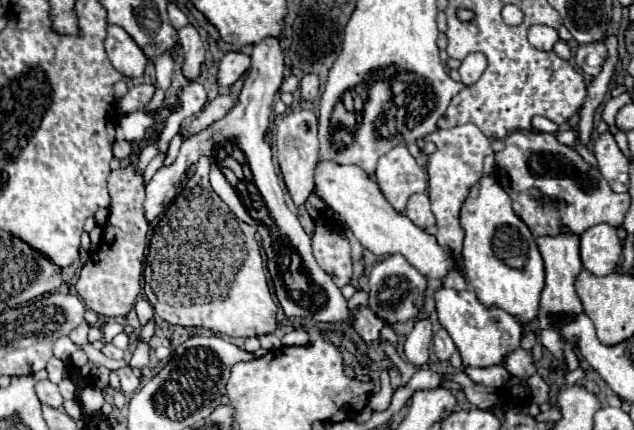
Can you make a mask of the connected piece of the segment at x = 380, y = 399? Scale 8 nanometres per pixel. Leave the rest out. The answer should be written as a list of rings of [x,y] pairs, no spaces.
[[[381,371],[381,389],[379,389],[379,391],[373,391],[373,393],[369,395],[367,407],[373,409],[373,411],[385,411],[385,409],[389,407],[387,393],[393,393],[393,389],[391,389],[391,385],[389,385],[389,373],[387,373],[387,371]]]

